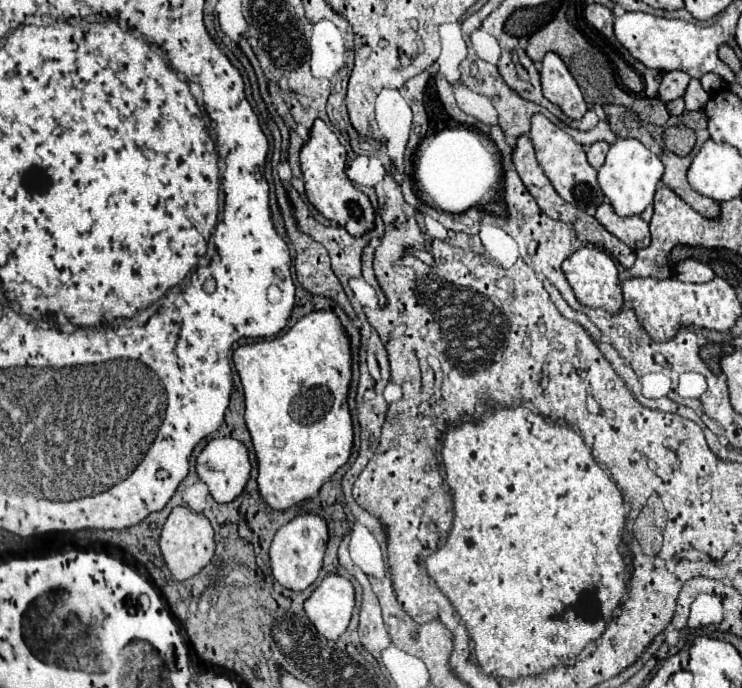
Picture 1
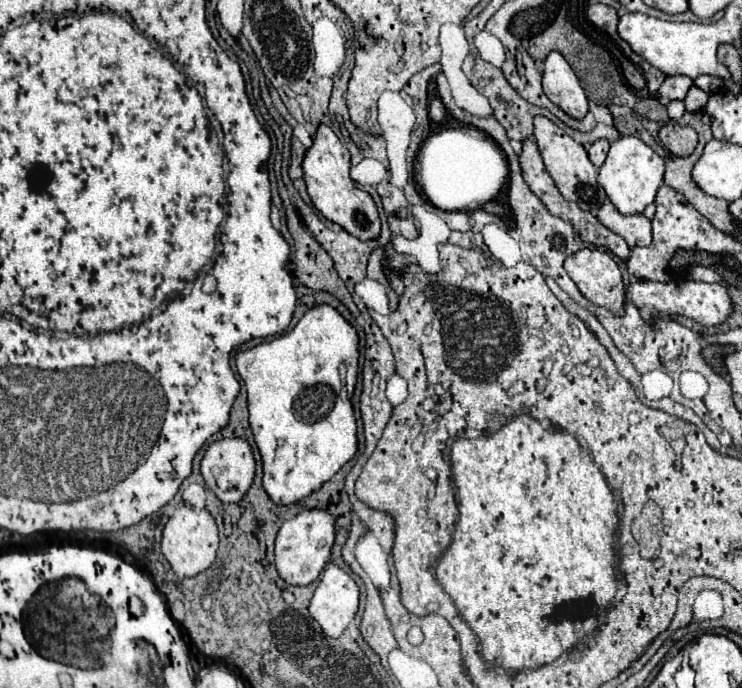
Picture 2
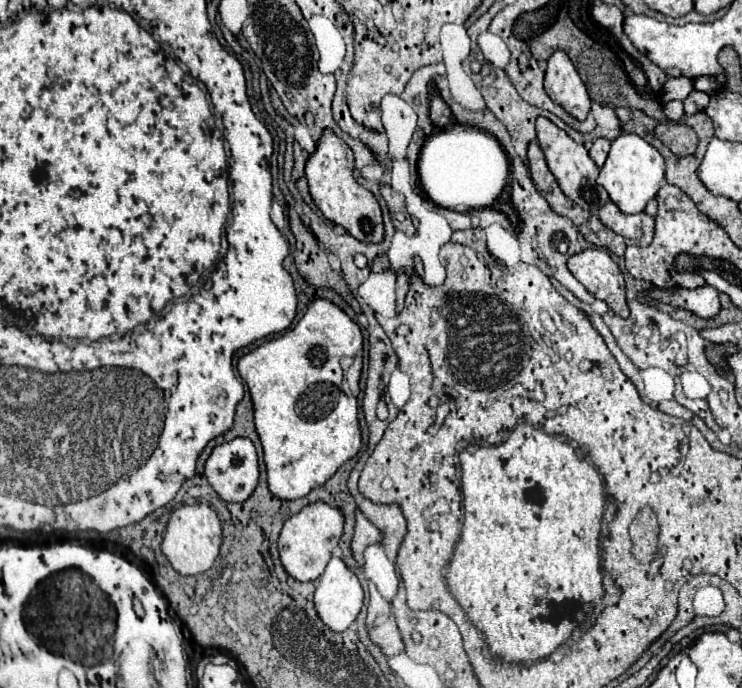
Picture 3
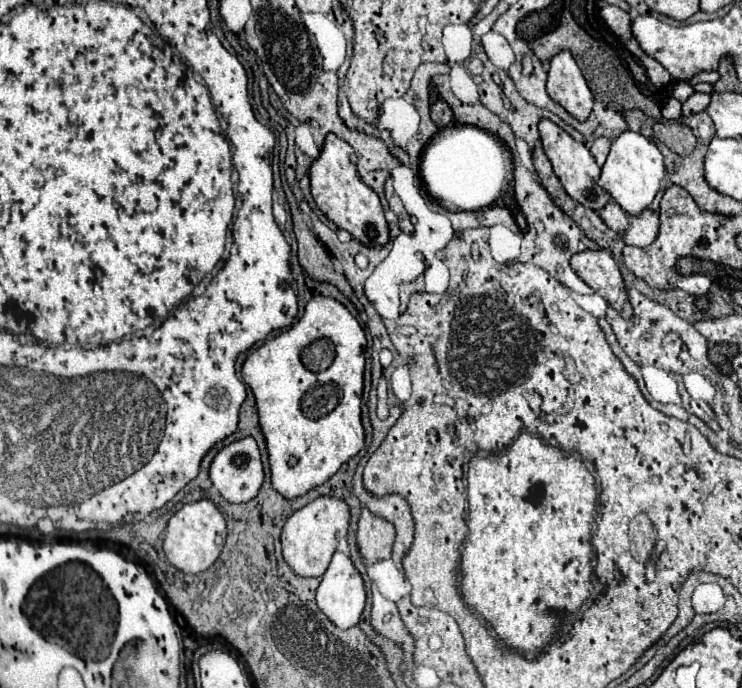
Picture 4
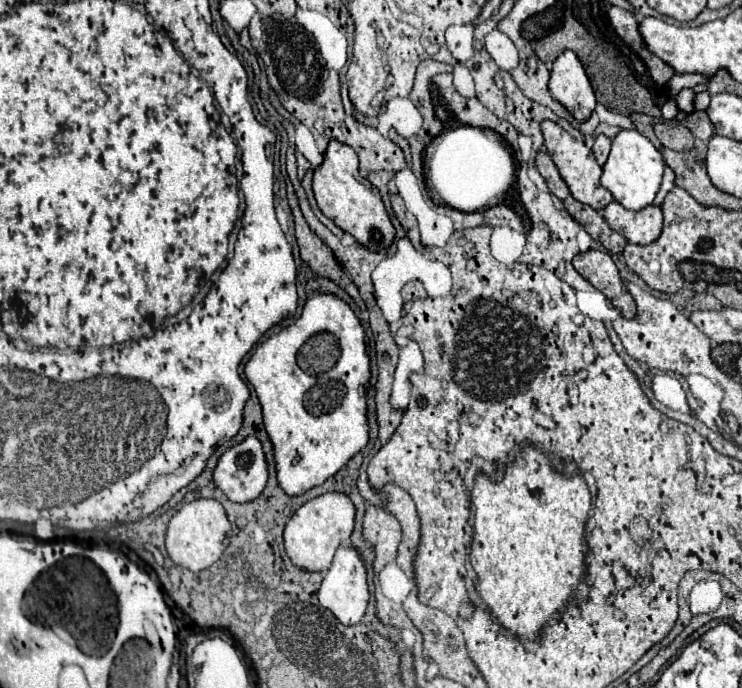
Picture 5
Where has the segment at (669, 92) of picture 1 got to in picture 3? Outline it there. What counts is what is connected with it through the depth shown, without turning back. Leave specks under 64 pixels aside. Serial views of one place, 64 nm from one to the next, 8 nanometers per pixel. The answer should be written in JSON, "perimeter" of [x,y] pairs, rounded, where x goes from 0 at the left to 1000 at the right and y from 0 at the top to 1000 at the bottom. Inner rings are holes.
{"perimeter":[[[900,113],[900,119],[892,128],[892,148],[903,145],[925,145],[925,140],[935,131],[935,122],[930,113]]]}

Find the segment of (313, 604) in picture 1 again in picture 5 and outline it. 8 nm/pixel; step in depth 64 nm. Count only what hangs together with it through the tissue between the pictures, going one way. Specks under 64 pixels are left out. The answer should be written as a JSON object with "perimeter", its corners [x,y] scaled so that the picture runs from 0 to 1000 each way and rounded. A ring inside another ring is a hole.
{"perimeter":[[[474,791],[456,797],[450,817],[442,826],[442,831],[434,843],[434,852],[429,858],[429,872],[437,884],[442,884],[466,910],[482,907],[491,898],[491,890],[496,884],[496,872],[499,872],[499,860],[496,860],[493,820],[491,820],[491,811],[485,808],[482,797],[477,797]]]}

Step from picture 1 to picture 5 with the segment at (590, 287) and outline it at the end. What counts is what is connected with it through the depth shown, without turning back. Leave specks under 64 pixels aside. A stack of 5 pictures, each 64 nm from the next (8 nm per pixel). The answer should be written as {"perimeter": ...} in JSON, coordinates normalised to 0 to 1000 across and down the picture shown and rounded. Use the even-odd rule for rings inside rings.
{"perimeter":[[[792,363],[787,369],[774,372],[771,384],[801,419],[814,424],[817,433],[825,436],[825,442],[838,453],[841,462],[857,459],[857,439],[852,436],[846,419],[841,416],[822,369],[811,363]]]}

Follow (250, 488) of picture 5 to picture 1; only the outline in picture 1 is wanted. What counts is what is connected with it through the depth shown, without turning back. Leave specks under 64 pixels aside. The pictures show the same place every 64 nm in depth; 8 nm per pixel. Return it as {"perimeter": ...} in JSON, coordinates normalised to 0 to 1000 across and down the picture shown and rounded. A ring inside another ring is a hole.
{"perimeter":[[[288,637],[288,640],[283,640],[278,645],[278,651],[264,666],[264,686],[267,686],[270,698],[280,706],[280,712],[283,712],[283,718],[291,730],[318,727],[337,698],[337,683],[340,683],[340,674],[337,674],[334,651],[315,637]]]}

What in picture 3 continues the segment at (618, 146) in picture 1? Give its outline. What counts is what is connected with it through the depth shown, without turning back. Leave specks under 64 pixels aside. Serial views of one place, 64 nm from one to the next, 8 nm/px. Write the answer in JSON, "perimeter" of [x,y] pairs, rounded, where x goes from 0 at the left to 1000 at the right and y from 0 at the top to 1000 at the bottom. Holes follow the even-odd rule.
{"perimeter":[[[836,195],[822,215],[822,224],[809,247],[803,262],[809,270],[817,273],[822,291],[844,311],[860,311],[871,302],[871,297],[887,282],[887,276],[896,266],[896,233],[868,201],[860,195]]]}

